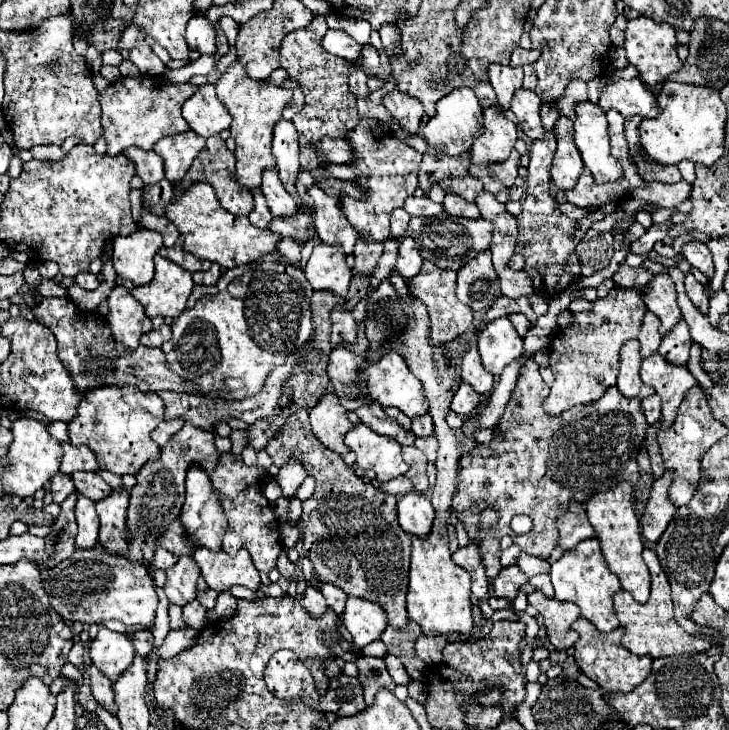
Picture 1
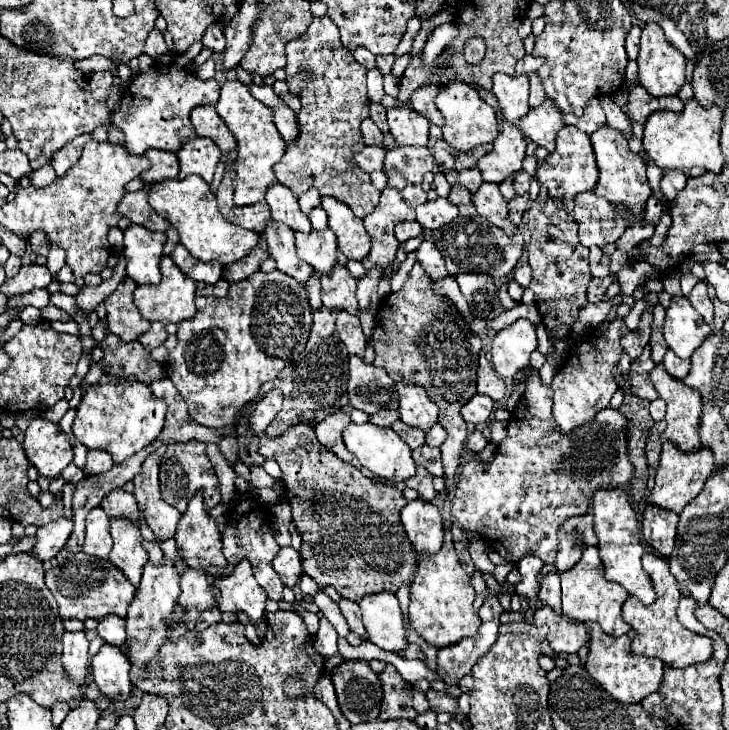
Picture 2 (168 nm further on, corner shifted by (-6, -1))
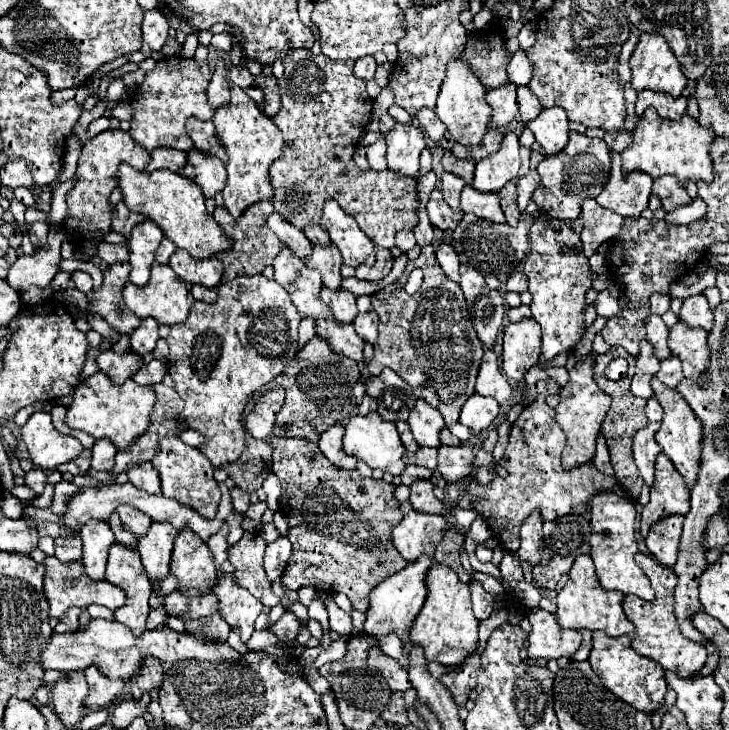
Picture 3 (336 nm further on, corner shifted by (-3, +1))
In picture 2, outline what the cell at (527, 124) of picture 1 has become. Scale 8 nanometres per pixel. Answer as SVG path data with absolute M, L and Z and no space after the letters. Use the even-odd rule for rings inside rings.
M548 98L538 108L532 108L528 116L524 116L524 120L520 120L522 134L538 146L546 148L548 152L554 152L556 136L564 126L566 122L560 108L556 108L556 104L552 104L552 100Z

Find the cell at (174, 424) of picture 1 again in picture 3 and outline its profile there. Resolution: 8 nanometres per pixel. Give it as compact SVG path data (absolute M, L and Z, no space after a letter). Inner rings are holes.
M143 462L143 464L137 464L135 468L129 468L127 476L129 476L129 482L139 490L145 490L147 494L161 494L157 470L153 470L151 462Z

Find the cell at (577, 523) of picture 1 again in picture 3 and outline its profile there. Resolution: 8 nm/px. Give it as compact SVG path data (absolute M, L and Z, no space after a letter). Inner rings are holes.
M569 514L563 518L557 518L553 522L543 524L543 558L541 562L533 568L533 580L549 590L555 590L557 582L561 580L563 574L567 574L579 554L589 554L589 520L585 516Z

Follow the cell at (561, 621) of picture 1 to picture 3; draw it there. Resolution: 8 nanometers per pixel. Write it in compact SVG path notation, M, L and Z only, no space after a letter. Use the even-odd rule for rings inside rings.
M535 608L529 612L529 622L533 626L527 646L529 658L571 658L581 646L581 634L561 628L551 612Z

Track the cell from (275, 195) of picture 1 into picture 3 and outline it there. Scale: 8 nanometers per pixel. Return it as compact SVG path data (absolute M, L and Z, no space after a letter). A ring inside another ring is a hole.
M271 214L267 218L267 226L279 236L281 244L285 244L287 248L291 248L299 258L307 258L311 254L313 244L309 242L309 238L303 234L303 230L297 230L291 222L285 222L279 214Z

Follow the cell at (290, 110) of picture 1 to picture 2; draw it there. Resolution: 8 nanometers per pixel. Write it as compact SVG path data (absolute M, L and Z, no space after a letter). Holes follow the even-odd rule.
M276 80L272 88L274 88L274 92L276 92L278 98L280 98L280 100L282 100L286 106L290 106L294 112L296 112L296 110L300 110L300 100L298 100L298 96L294 96L294 94L288 90L286 82Z

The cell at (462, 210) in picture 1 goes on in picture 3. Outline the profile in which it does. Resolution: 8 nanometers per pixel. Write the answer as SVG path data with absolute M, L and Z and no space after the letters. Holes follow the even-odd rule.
M443 174L441 178L441 192L443 192L443 200L451 206L451 210L457 210L461 212L459 208L459 196L461 196L461 190L465 186L465 180L455 176L455 174Z

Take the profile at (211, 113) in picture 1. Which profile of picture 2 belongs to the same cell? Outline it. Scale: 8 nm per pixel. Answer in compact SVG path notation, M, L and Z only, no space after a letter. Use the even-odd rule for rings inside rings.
M214 106L194 108L190 114L190 120L196 128L196 134L210 138L222 152L232 152L236 148L234 136L228 132L228 126L220 120Z

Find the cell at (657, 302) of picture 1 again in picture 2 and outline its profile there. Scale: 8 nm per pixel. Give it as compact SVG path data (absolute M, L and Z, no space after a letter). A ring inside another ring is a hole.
M674 298L670 308L666 310L664 322L664 340L670 350L682 360L688 360L694 350L706 340L712 328L702 320L702 316L692 308L688 298Z

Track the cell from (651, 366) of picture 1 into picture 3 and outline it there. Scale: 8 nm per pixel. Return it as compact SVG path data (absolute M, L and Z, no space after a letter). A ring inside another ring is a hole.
M667 388L665 392L661 392L657 396L659 404L663 406L663 420L661 420L661 428L655 434L655 440L659 442L659 446L663 448L665 456L669 456L669 460L675 464L675 468L681 472L681 476L685 478L687 486L691 488L697 480L697 472L699 472L699 452L701 452L701 422L697 420L697 416L693 414L691 406L685 402L685 398L681 398L681 394L677 394L677 390Z

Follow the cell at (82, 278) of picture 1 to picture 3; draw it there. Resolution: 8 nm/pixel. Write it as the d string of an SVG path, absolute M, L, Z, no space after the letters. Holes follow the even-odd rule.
M77 270L77 272L73 272L73 276L71 276L71 280L73 280L73 284L75 284L75 288L79 290L79 292L89 292L91 290L91 286L93 286L93 282L91 282L91 276L87 274L87 272L81 272L81 270Z

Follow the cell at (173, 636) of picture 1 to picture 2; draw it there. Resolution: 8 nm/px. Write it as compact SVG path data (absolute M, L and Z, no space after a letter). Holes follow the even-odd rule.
M186 568L186 572L180 576L180 590L182 594L176 602L184 608L186 626L194 628L196 618L202 614L202 610L216 606L214 592L206 582L204 572L192 568Z

